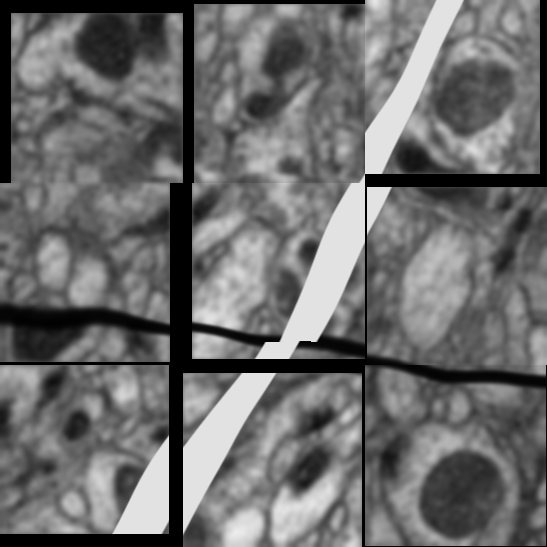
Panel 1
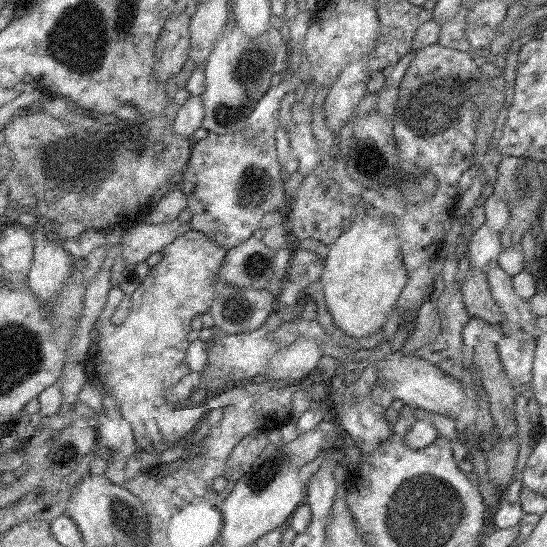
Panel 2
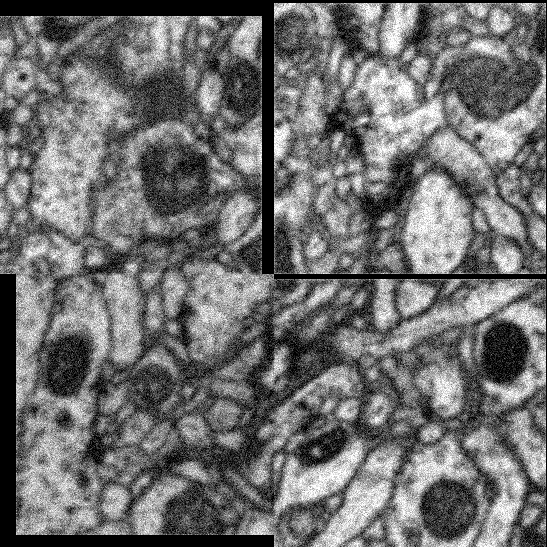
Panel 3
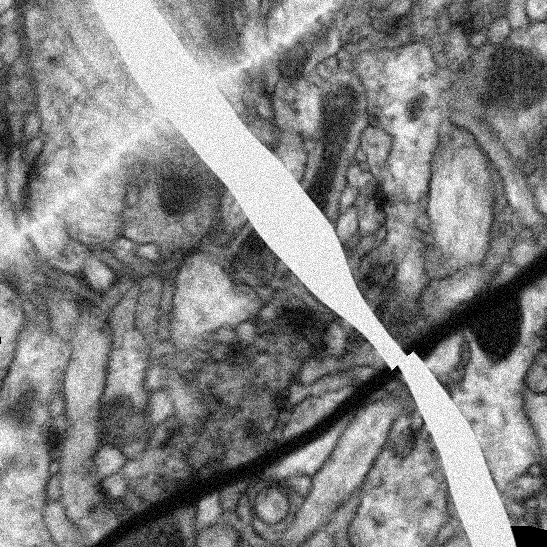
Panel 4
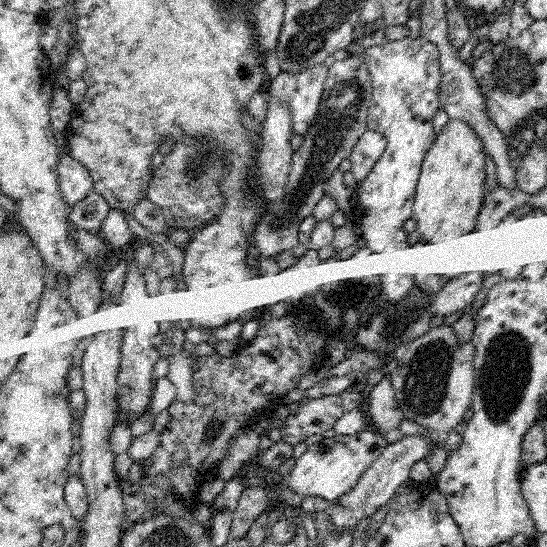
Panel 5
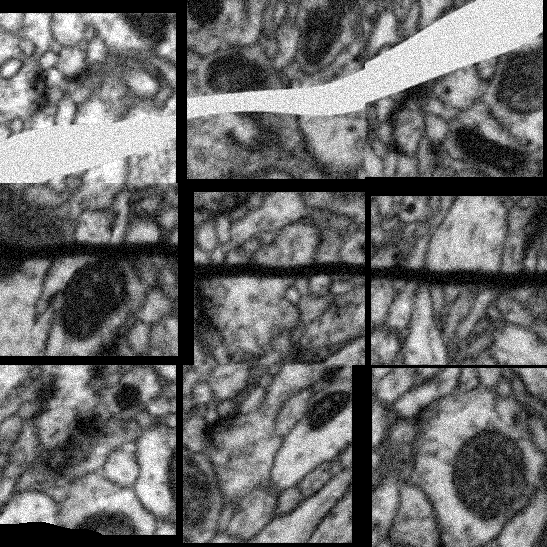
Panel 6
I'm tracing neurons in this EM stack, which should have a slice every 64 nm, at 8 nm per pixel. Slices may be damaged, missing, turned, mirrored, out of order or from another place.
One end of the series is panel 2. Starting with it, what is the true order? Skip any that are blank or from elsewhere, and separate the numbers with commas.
2, 1, 6, 3, 4, 5

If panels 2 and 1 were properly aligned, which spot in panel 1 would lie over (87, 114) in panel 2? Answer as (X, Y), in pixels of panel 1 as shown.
(121, 118)

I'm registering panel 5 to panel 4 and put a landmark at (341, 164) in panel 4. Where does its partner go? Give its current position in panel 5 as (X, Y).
(324, 176)

